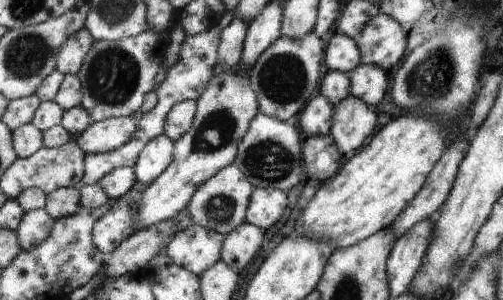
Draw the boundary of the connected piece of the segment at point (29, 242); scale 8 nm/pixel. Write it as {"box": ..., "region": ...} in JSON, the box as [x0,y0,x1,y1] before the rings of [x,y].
{"box":[18,208,57,250],"region":[[[46,208],[26,212],[18,235],[24,250],[38,249],[50,239],[57,219]]]}

